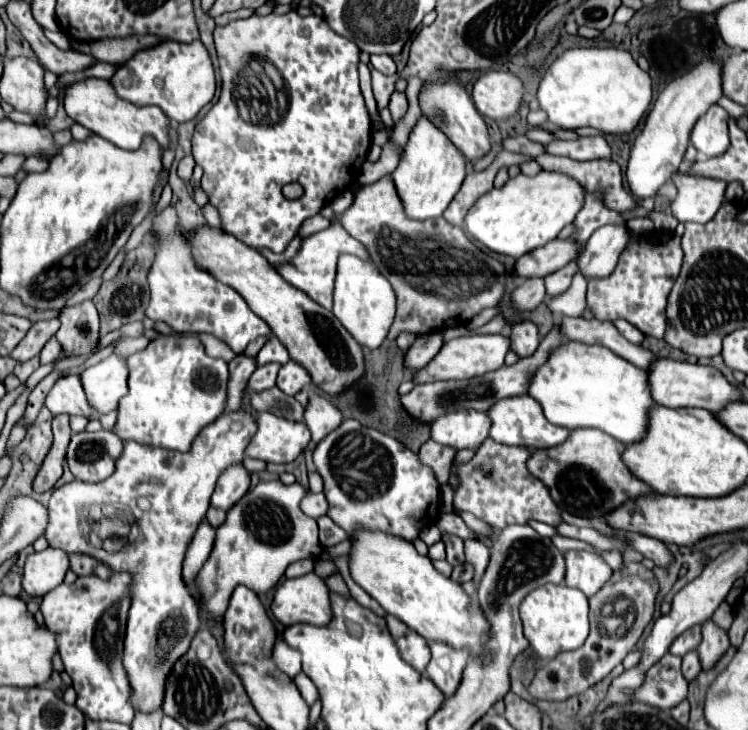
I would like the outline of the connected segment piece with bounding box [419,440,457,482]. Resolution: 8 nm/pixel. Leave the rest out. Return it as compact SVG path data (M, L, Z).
M427 440L419 450L419 456L421 456L423 464L433 468L433 472L435 472L439 482L447 482L449 480L449 470L451 470L455 454L457 454L455 448L437 444L435 440Z

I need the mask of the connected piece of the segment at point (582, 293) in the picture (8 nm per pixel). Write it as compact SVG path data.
M578 271L573 277L572 284L561 296L547 296L545 304L555 316L581 316L586 308L587 280Z

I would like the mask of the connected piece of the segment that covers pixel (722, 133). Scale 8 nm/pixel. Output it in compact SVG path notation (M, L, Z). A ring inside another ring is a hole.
M713 104L695 122L691 132L691 144L697 148L699 154L713 158L727 152L727 148L731 146L729 132L727 132L727 116L729 114L721 106Z

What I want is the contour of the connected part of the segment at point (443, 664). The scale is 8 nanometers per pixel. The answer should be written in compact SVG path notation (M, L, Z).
M429 644L429 646L431 646L431 662L425 674L445 694L445 698L449 698L455 694L459 686L461 672L467 664L467 652L455 652L453 648L447 648L447 644Z

